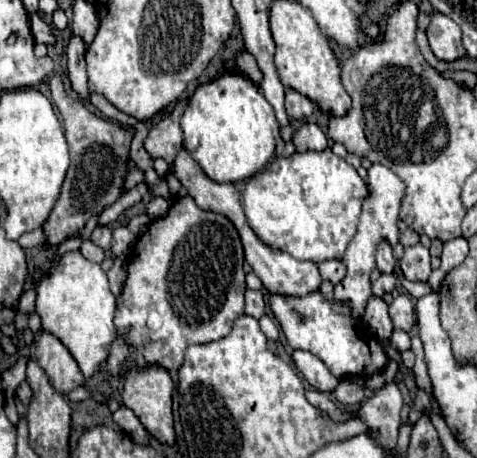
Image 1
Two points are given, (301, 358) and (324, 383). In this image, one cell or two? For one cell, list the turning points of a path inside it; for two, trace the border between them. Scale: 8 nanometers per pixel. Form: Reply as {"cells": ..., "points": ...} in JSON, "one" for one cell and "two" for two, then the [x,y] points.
{"cells":"one","points":[[323,372]]}

